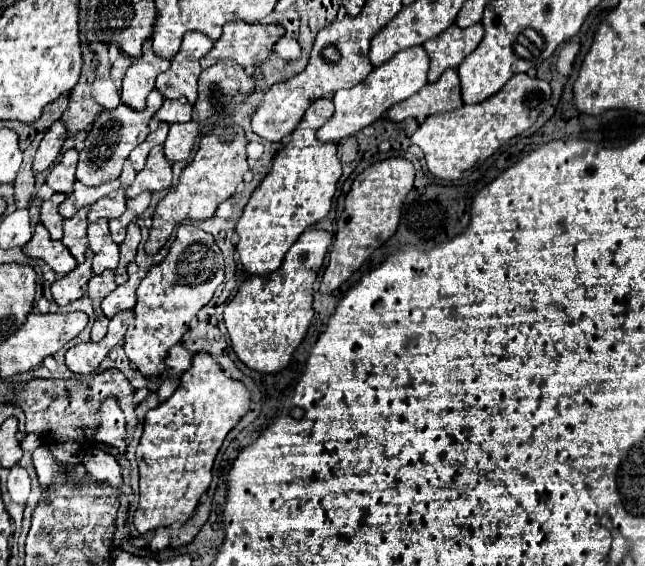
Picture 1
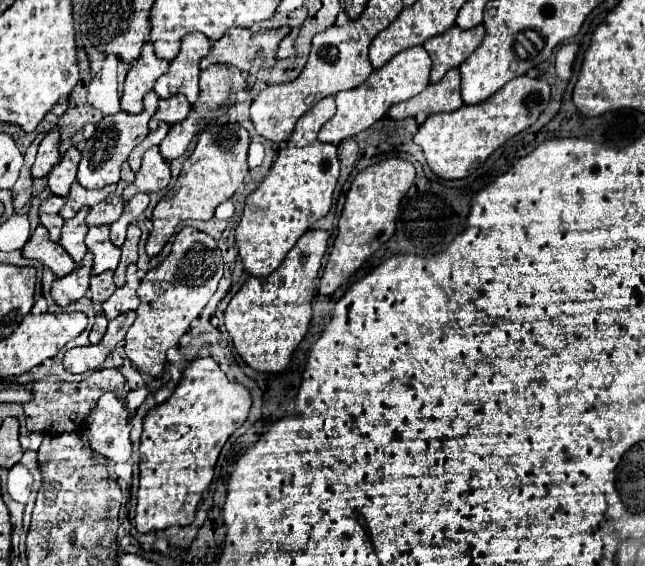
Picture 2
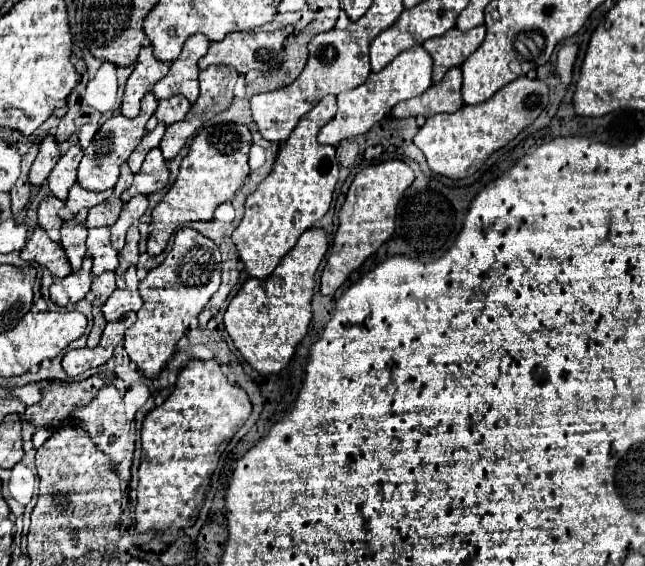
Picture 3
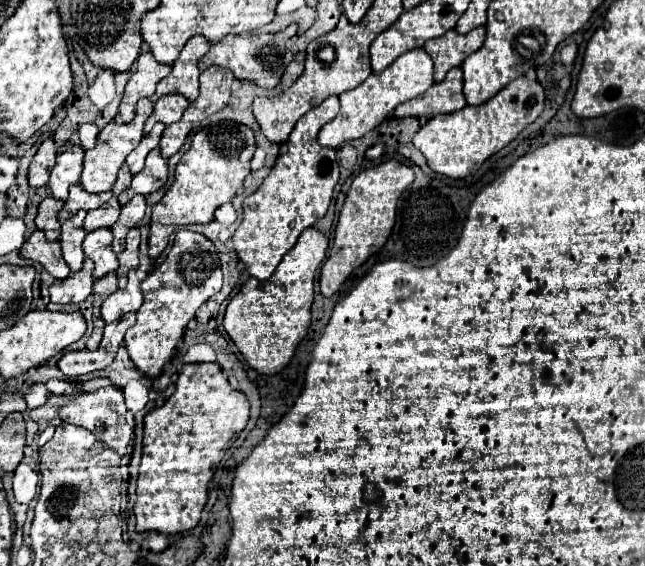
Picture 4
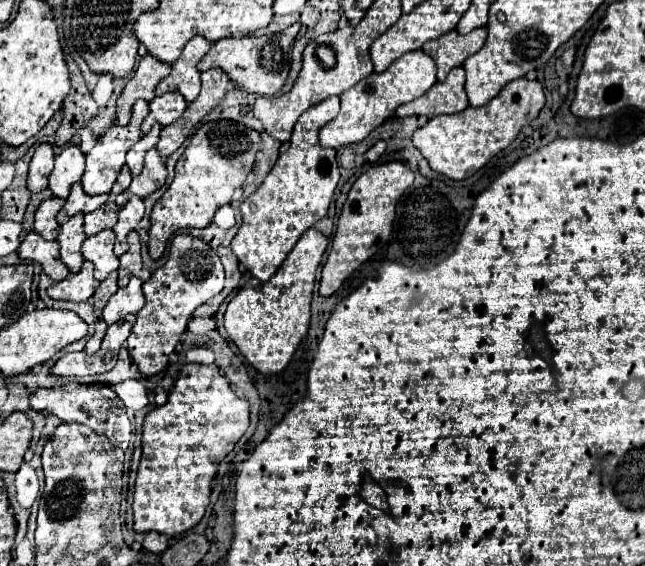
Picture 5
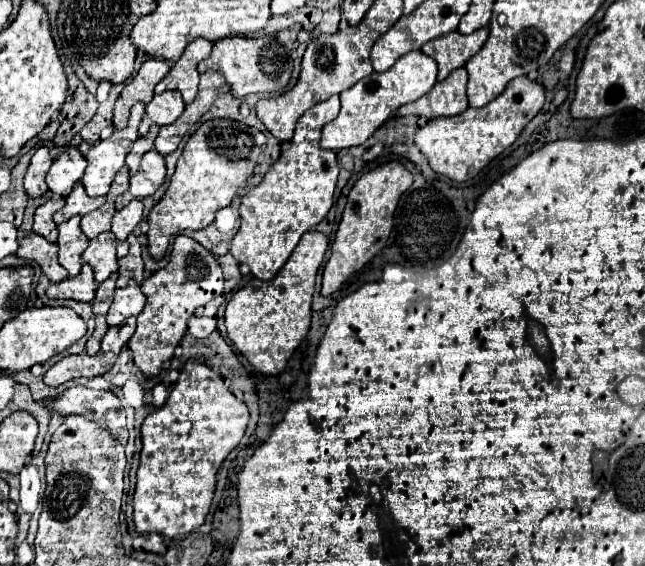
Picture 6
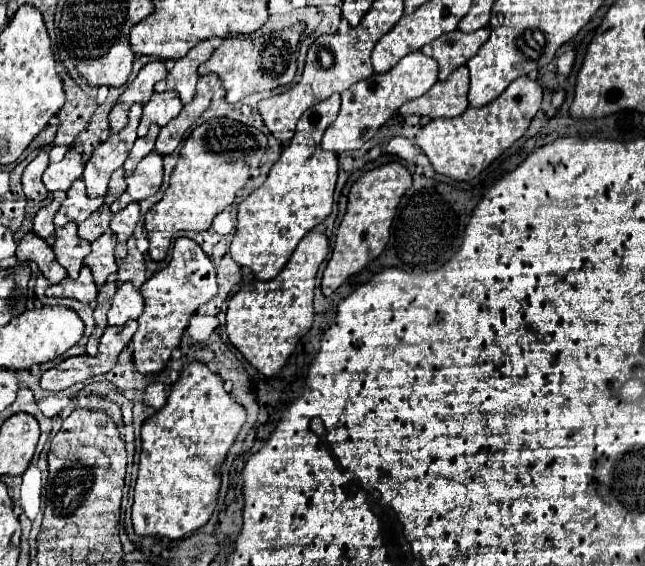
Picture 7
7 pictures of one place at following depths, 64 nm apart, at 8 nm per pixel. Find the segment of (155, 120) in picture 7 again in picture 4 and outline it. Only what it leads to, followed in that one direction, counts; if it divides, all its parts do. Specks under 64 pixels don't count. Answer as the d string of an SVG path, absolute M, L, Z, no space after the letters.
M168 94L168 96L162 96L154 102L154 112L152 116L162 122L162 124L172 124L172 122L178 122L184 114L184 110L188 108L188 100L184 96L178 96L178 94Z

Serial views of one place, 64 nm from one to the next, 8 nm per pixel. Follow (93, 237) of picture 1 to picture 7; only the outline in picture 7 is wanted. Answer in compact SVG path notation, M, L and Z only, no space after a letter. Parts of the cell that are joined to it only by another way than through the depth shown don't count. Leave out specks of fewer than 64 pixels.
M108 228L98 240L92 242L92 252L90 256L84 258L84 266L92 270L92 278L96 286L102 286L110 274L118 270L116 260L114 260L114 246L116 246L116 236Z

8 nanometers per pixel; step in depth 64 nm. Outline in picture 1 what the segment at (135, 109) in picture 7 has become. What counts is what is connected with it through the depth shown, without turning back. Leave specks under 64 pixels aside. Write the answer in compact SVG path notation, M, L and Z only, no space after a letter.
M152 90L146 98L146 108L142 112L132 112L132 108L120 104L116 110L110 112L102 112L94 126L92 132L86 138L86 148L80 152L80 160L78 160L78 170L76 170L76 178L86 184L86 186L100 186L104 182L110 182L114 178L120 176L122 172L122 164L126 162L128 154L146 140L148 136L148 122L150 118L156 114L156 110L162 106L164 98L160 96L158 90Z

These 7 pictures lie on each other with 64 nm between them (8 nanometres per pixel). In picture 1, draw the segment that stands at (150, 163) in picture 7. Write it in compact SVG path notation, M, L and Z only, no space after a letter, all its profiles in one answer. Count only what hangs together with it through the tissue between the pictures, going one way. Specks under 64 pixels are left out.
M156 146L156 148L152 148L152 152L148 154L148 160L146 160L144 170L136 174L136 184L138 184L142 190L156 192L156 190L168 188L170 182L172 182L170 162L164 158L162 146Z

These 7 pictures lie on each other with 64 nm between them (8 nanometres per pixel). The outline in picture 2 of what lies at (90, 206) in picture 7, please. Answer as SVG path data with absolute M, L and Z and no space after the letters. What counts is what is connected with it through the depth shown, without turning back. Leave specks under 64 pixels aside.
M74 182L72 188L70 188L70 194L68 194L68 198L66 198L66 204L64 204L64 208L60 210L60 216L62 216L64 220L68 220L68 218L76 216L76 212L78 212L82 206L94 206L94 204L102 202L104 198L108 198L114 190L116 190L116 184L104 186L104 188L100 188L100 190L88 190L88 188L82 188L78 182Z

